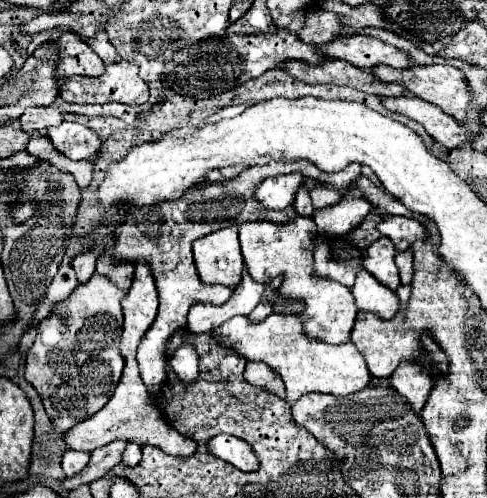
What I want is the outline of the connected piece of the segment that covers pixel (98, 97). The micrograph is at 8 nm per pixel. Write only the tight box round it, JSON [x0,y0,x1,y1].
[59,60,149,104]

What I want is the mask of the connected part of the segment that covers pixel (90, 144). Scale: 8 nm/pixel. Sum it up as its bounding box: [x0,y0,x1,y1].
[47,122,99,160]

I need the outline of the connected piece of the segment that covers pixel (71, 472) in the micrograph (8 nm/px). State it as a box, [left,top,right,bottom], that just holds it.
[63,450,89,476]

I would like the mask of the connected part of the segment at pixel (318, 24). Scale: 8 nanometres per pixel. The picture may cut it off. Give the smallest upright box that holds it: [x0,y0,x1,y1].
[297,8,345,44]

